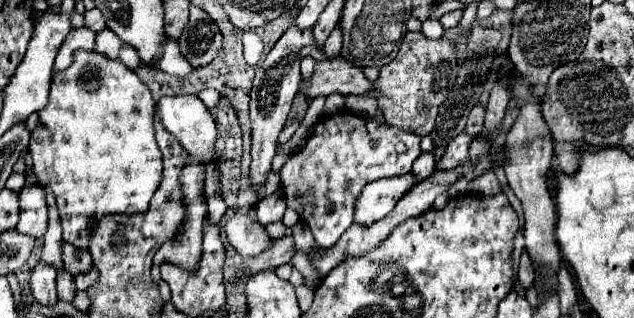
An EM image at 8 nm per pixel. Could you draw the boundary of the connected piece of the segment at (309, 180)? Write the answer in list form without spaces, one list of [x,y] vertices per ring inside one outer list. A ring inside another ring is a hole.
[[[350,111],[326,115],[302,151],[294,153],[280,171],[286,203],[310,227],[322,249],[332,247],[352,225],[354,201],[364,185],[392,175],[406,175],[422,155],[420,137],[404,129],[358,117]]]

